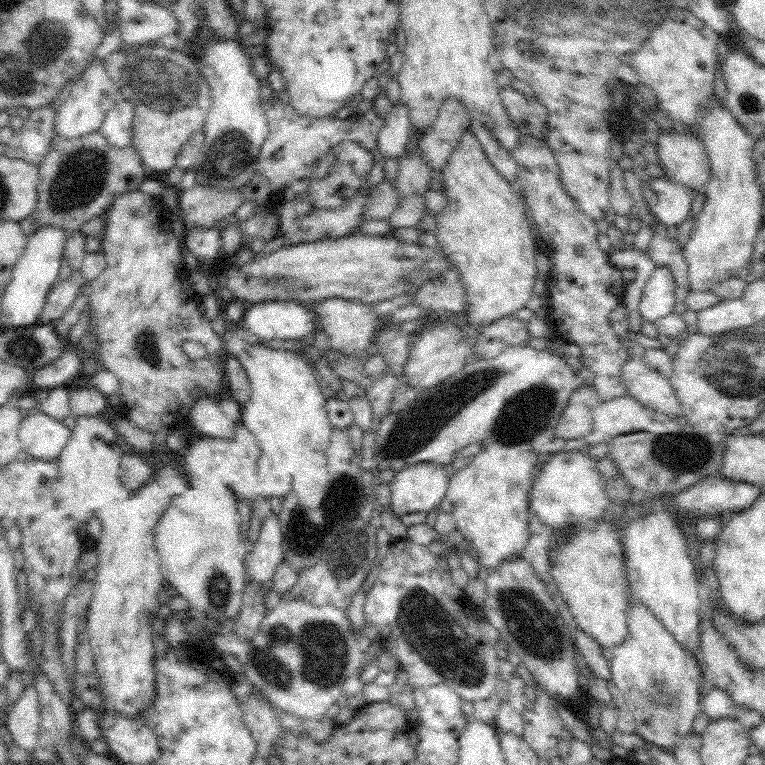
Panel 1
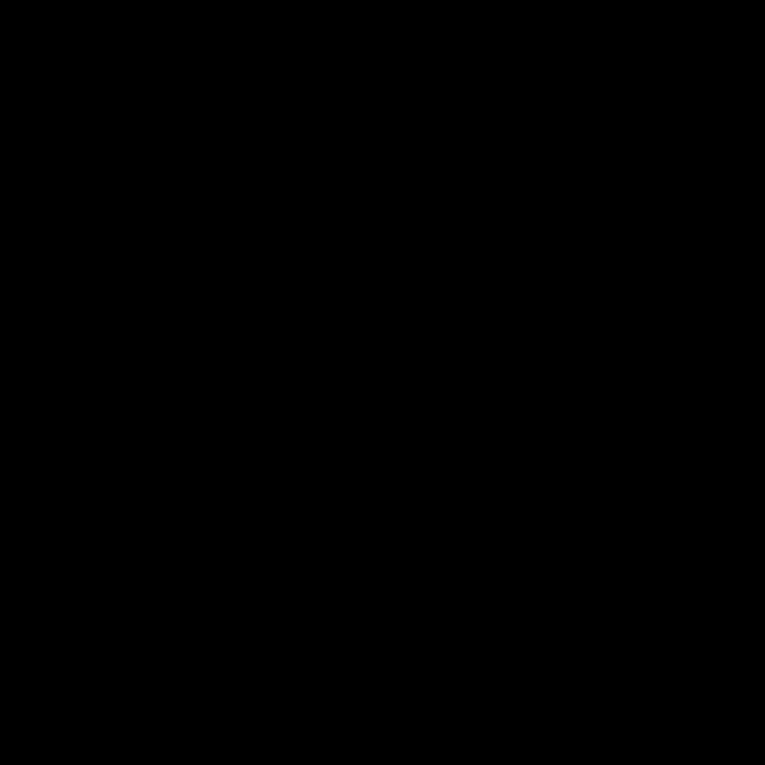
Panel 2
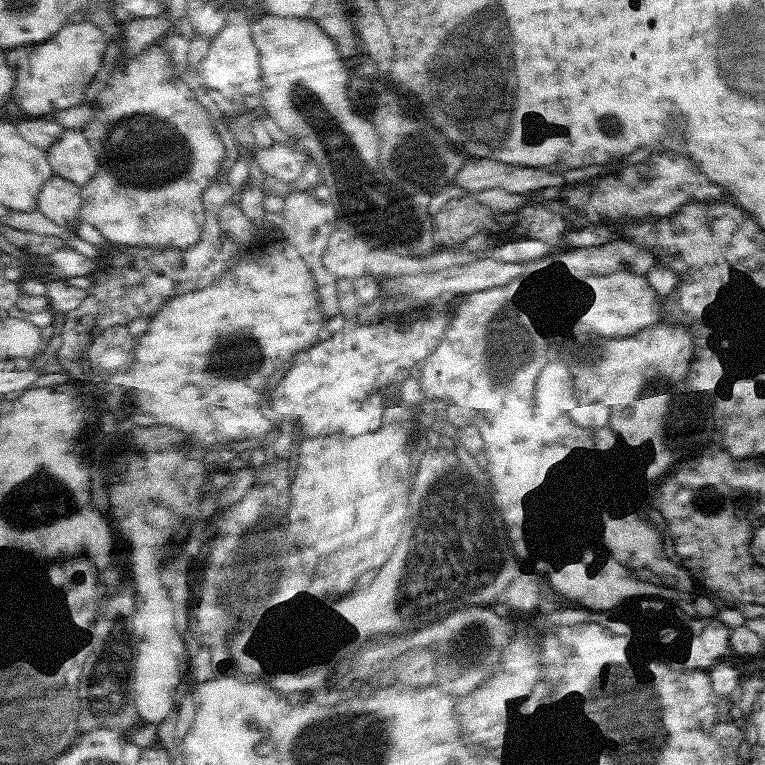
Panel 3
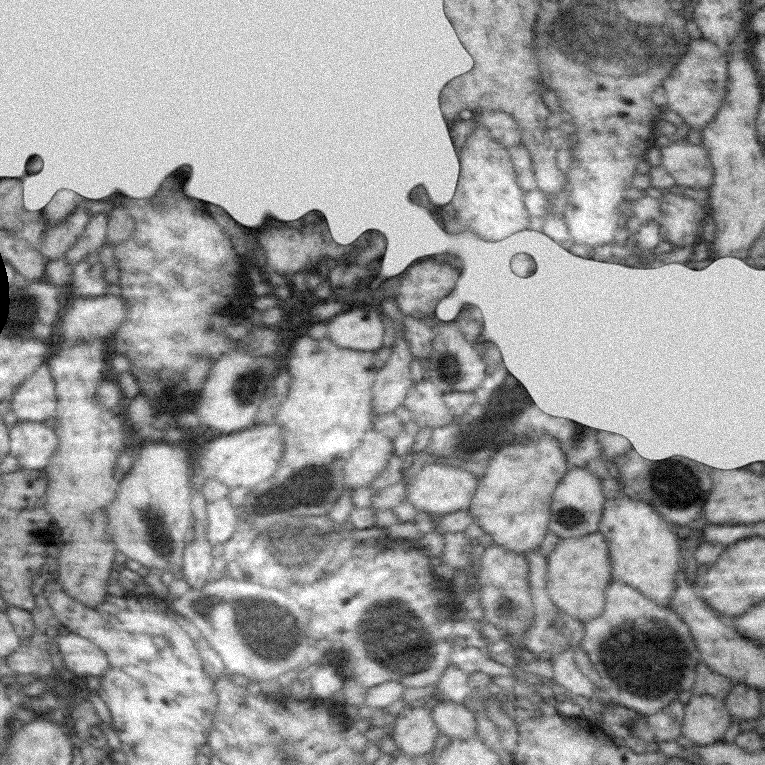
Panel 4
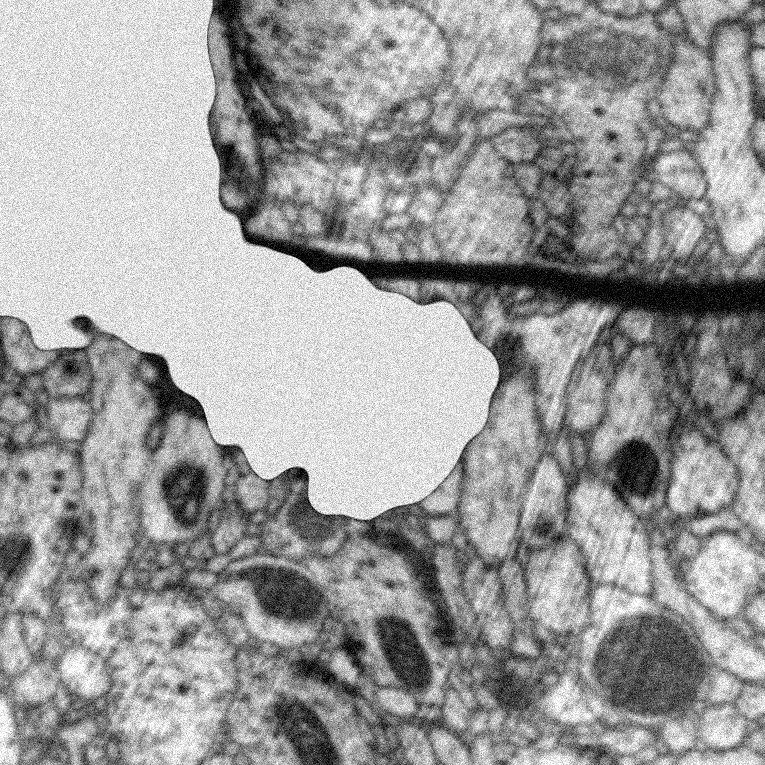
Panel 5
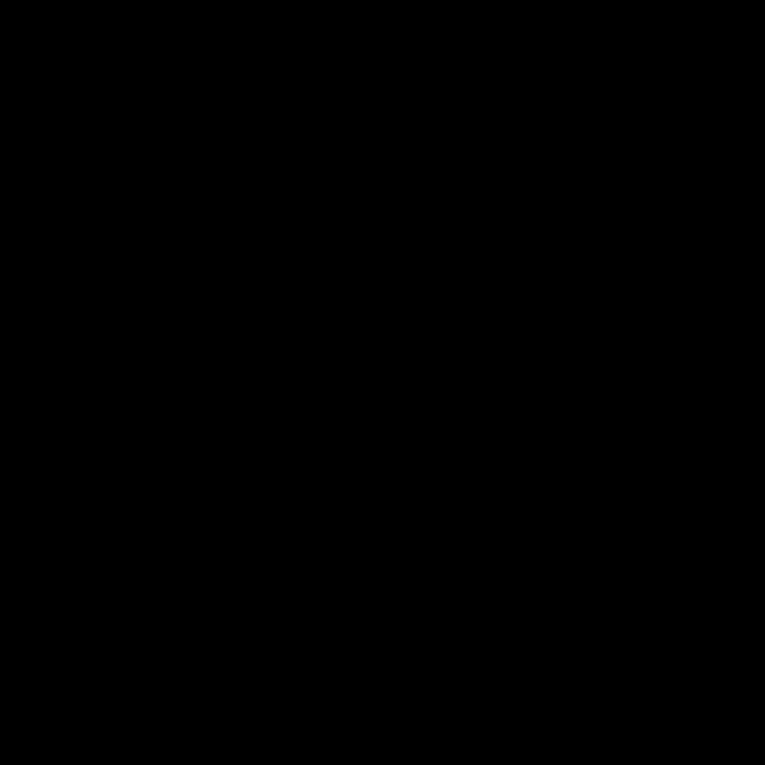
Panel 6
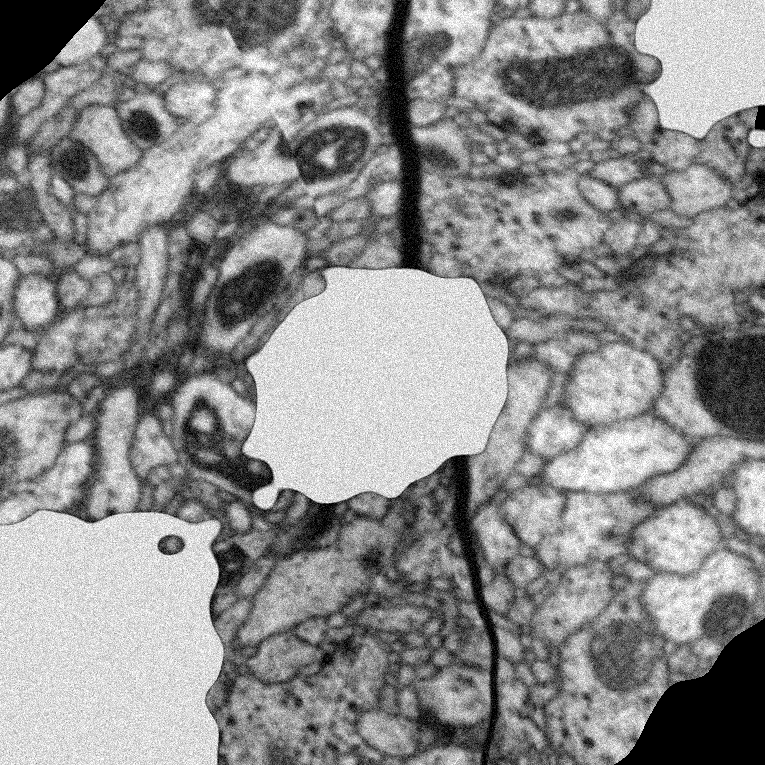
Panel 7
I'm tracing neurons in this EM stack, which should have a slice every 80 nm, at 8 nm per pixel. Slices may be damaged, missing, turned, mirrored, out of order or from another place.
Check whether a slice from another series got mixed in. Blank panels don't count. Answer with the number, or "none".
3

